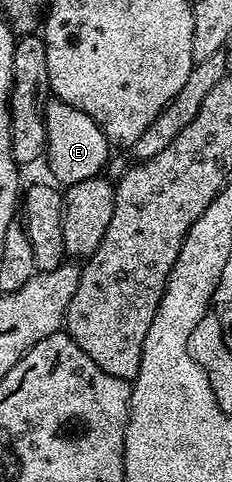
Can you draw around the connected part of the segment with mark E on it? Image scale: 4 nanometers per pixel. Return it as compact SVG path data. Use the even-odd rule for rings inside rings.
M55 97L49 98L44 116L48 142L46 164L53 175L51 178L60 185L97 178L105 170L110 156L110 144L100 126L86 117L82 109L74 109L74 105L66 105L66 101Z

